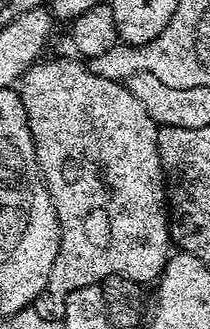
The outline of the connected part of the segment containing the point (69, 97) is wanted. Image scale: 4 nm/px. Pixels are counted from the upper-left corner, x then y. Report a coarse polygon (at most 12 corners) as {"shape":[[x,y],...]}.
{"shape":[[41,60],[18,85],[60,224],[47,287],[108,277],[108,157],[156,153],[127,84]]}

